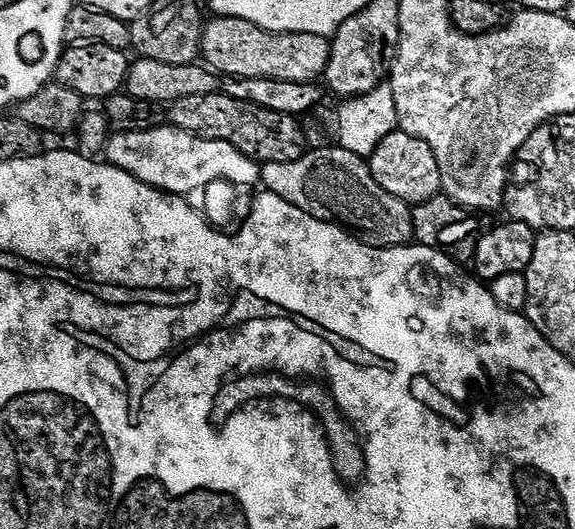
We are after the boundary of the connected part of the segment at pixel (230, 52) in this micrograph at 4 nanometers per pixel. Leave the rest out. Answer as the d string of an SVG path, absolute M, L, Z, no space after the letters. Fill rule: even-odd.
M215 17L212 20L203 28L201 55L204 60L207 58L206 66L220 76L314 83L327 74L331 57L331 39L328 36L266 31L237 17Z

